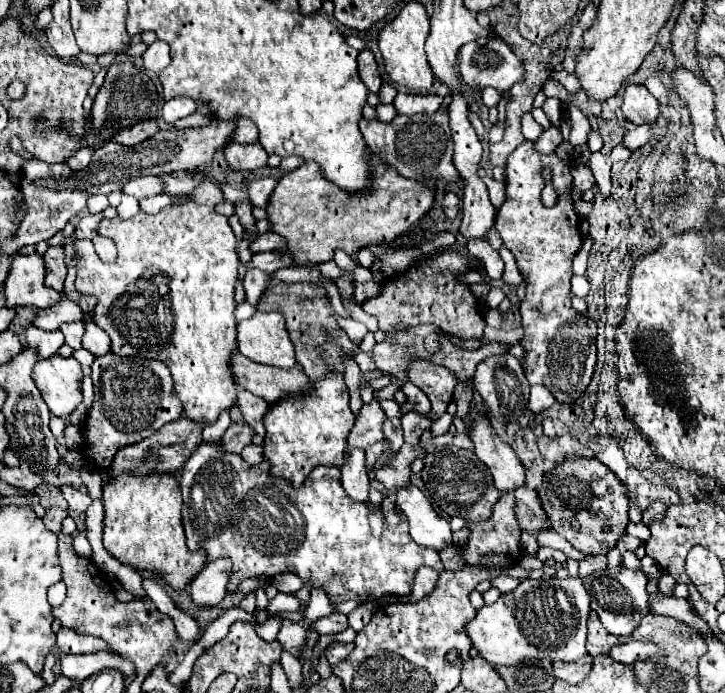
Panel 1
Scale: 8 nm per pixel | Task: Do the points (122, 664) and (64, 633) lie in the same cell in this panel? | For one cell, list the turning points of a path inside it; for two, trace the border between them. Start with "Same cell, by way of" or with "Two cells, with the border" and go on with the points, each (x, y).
Two cells, with the border (61, 654), (79, 655), (97, 653), (101, 650), (109, 650)

